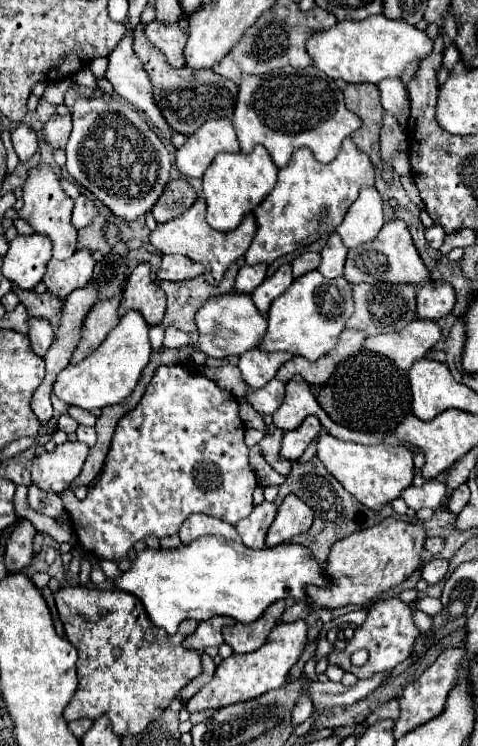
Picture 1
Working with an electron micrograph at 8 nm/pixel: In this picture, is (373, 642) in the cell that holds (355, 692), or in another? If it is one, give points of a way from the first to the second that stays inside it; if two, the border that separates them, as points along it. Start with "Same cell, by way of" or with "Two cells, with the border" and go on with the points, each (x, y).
Two cells, with the border (358, 680), (368, 679), (369, 677), (372, 677), (373, 675), (376, 675), (380, 672), (390, 672)

